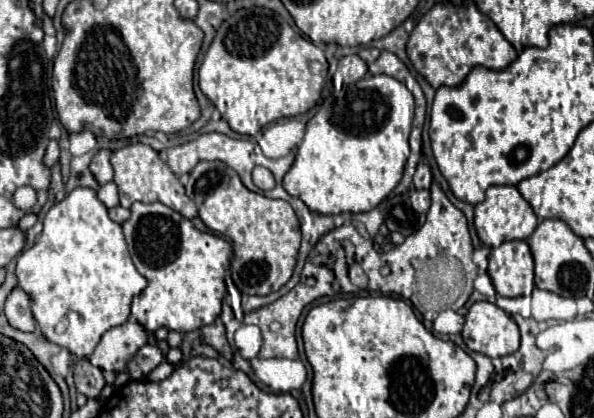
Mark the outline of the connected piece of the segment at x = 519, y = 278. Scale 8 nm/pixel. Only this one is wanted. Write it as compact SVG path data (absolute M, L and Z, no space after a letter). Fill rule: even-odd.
M523 240L503 242L491 250L487 268L499 296L529 296L533 290L533 256Z

